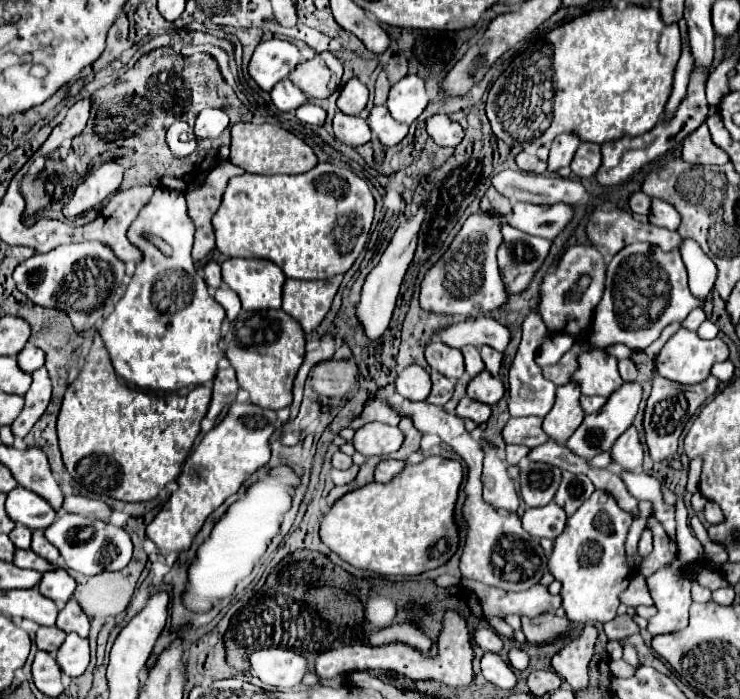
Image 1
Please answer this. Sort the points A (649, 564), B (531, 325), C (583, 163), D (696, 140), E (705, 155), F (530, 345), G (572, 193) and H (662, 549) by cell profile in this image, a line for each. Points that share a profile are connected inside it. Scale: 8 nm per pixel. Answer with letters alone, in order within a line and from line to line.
A H
B F
C
D E
G

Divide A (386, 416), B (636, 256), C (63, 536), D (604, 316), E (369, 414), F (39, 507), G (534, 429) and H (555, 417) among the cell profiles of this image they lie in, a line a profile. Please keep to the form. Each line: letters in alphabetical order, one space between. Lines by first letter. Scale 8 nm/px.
A E
B D
C
F
G
H

